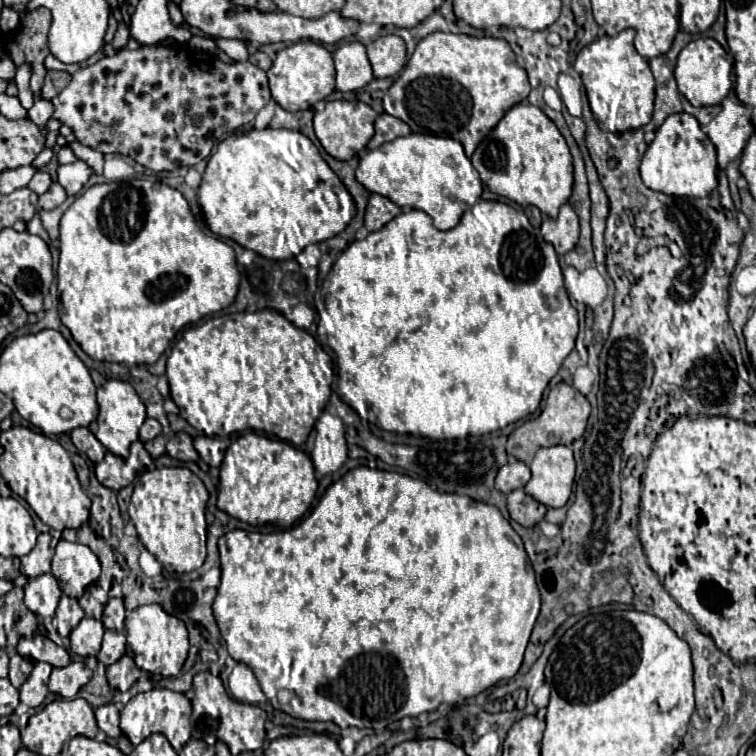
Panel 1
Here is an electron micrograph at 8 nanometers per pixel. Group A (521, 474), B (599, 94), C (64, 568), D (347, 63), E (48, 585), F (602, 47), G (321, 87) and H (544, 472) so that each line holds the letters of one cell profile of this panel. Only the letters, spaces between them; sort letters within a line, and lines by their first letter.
A
B F
C
D
E
G
H

